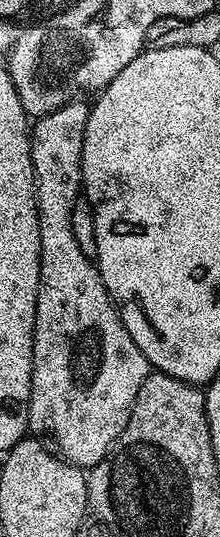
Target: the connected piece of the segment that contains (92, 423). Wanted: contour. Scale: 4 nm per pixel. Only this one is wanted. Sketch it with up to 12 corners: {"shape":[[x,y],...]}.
{"shape":[[90,106],[33,123],[30,425],[104,460],[150,361],[72,208]]}

